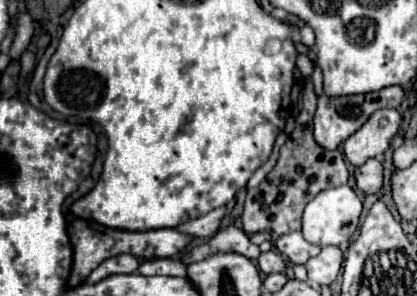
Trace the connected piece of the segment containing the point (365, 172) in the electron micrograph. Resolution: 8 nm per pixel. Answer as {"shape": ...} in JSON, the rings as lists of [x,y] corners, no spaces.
{"shape":[[[368,159],[364,165],[356,167],[356,185],[364,193],[378,193],[382,187],[382,165],[378,159]]]}

